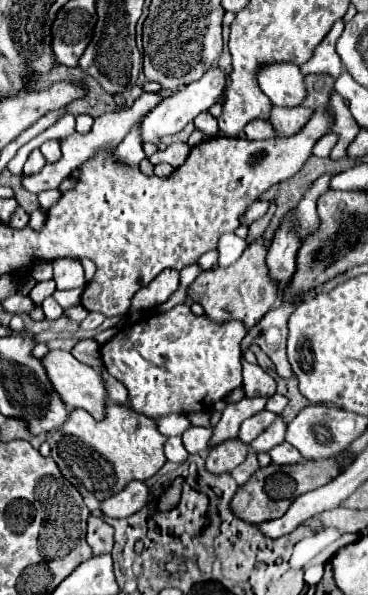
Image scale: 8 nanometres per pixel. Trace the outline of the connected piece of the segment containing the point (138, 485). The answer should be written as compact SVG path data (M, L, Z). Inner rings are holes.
M141 480L129 482L119 494L113 494L105 502L101 502L101 510L105 516L111 518L127 518L139 512L149 500L149 488Z

